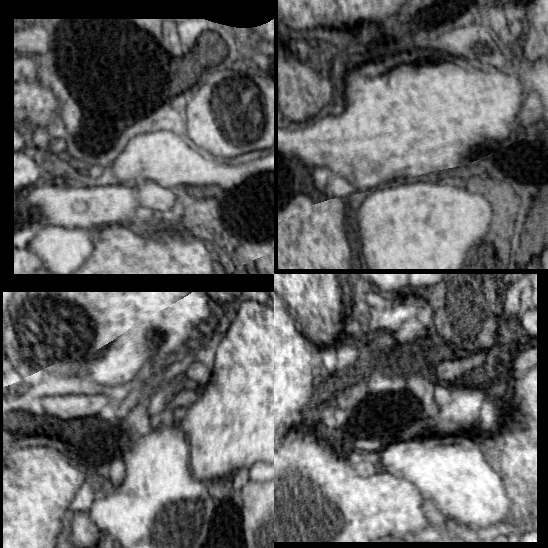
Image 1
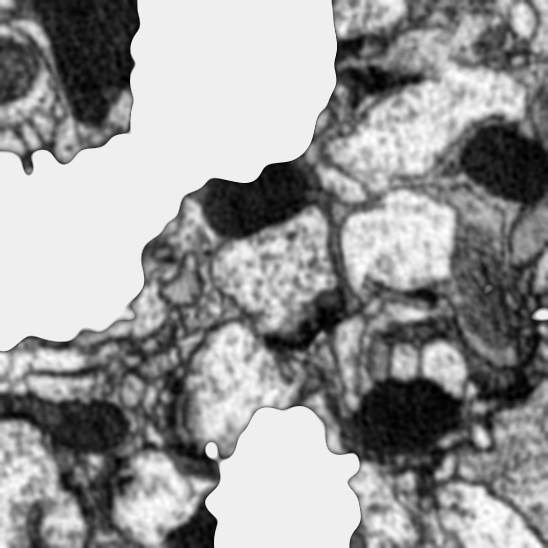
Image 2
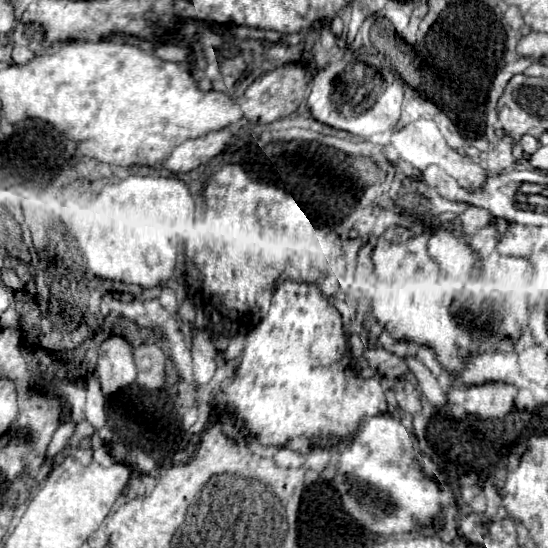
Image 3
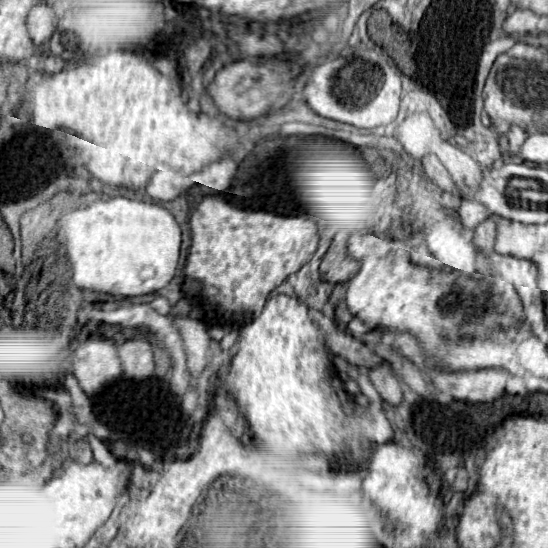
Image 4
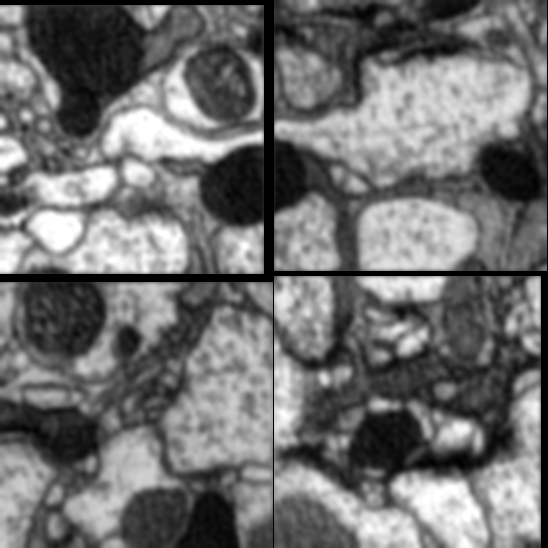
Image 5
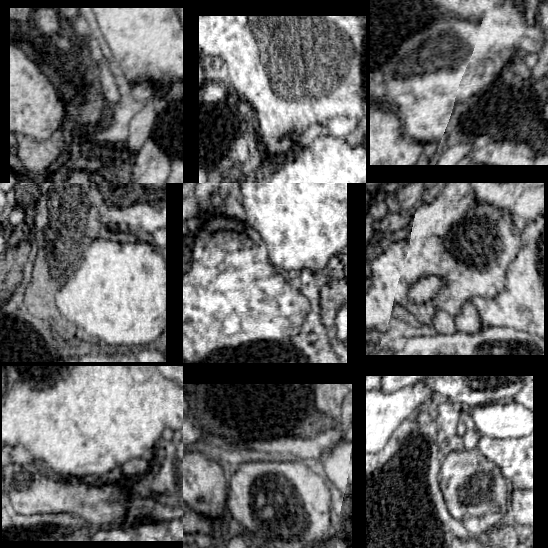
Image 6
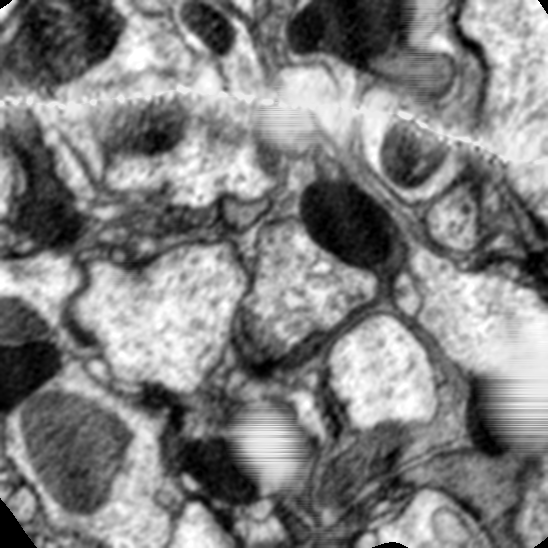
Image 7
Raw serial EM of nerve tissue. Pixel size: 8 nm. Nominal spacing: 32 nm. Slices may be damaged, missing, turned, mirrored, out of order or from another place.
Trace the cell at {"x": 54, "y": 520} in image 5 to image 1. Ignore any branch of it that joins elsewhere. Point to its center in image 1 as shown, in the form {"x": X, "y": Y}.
{"x": 86, "y": 535}

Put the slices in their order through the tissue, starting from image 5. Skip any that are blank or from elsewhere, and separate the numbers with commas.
5, 1, 7, 6, 3, 4, 2

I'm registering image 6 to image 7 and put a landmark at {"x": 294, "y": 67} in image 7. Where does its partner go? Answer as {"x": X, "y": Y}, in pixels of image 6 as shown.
{"x": 402, "y": 420}

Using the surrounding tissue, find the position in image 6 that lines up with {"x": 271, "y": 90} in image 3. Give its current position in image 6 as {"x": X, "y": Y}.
{"x": 192, "y": 484}

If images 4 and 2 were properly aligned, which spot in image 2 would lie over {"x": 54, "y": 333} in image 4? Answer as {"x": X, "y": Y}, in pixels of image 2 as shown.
{"x": 478, "y": 335}

